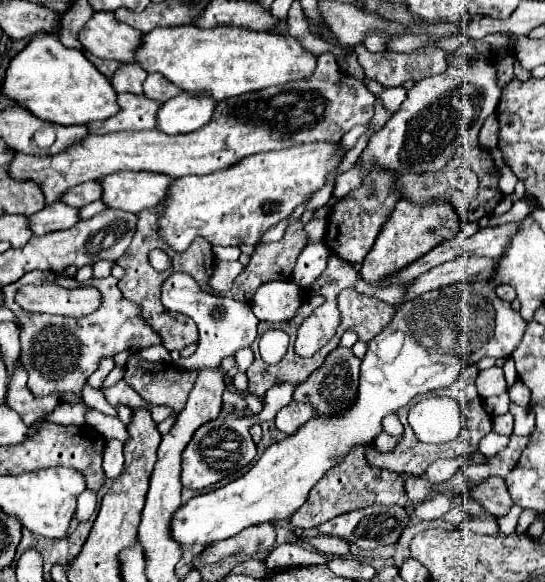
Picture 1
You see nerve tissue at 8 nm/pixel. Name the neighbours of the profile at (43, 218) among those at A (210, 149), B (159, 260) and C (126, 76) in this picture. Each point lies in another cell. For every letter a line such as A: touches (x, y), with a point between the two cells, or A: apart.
A: touches (52, 203)
B: apart
C: apart

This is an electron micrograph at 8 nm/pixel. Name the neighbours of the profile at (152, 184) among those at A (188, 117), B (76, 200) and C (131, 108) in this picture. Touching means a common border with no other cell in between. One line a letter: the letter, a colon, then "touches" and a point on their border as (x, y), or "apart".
A: apart
B: touches (102, 189)
C: apart

